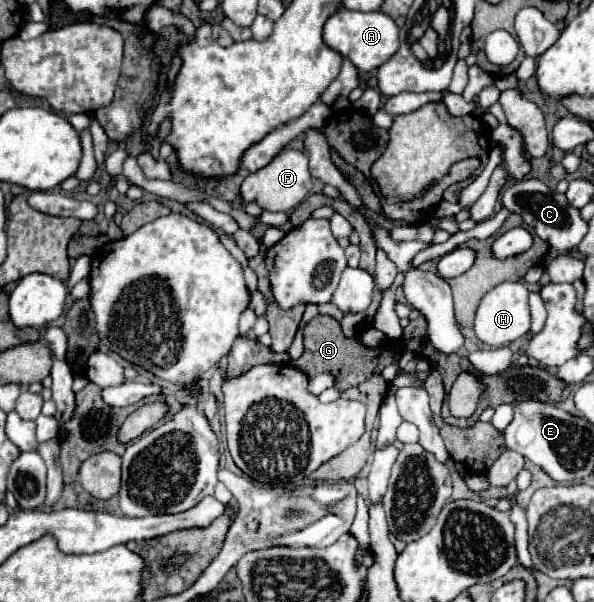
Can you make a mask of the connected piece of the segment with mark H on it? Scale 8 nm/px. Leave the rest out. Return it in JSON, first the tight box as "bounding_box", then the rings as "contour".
{"bounding_box":[474,281,530,347],"contour":[[[514,281],[514,283],[496,285],[492,291],[488,291],[476,311],[474,331],[476,331],[476,337],[490,347],[502,347],[528,335],[530,333],[530,307],[528,307],[526,285],[522,281]]]}

